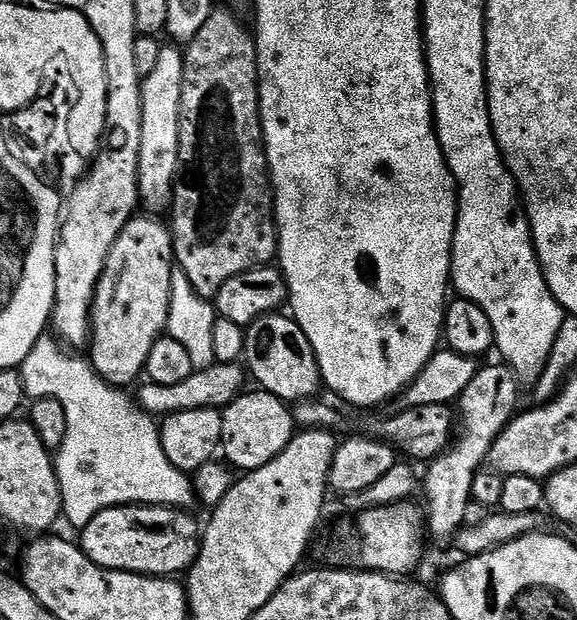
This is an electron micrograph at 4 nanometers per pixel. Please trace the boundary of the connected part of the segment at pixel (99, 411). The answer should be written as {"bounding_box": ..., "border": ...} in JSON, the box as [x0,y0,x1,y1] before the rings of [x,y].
{"bounding_box":[21,337,195,529],"border":[[[44,337],[37,341],[37,345],[33,345],[33,349],[29,353],[29,357],[25,357],[25,361],[21,365],[21,374],[23,377],[24,392],[32,400],[44,399],[45,397],[53,397],[57,401],[61,401],[62,407],[65,408],[65,421],[69,421],[69,426],[65,429],[65,441],[59,446],[57,454],[54,456],[53,462],[55,464],[55,472],[59,478],[59,488],[63,494],[63,515],[68,519],[76,529],[82,529],[89,525],[89,521],[93,521],[93,517],[97,517],[97,513],[101,513],[110,507],[123,506],[171,506],[180,509],[189,509],[195,499],[193,485],[190,481],[192,479],[186,472],[177,470],[172,465],[168,457],[165,455],[164,449],[161,447],[159,437],[158,422],[154,416],[148,414],[138,405],[134,398],[127,395],[128,392],[120,388],[112,387],[110,383],[106,383],[99,374],[96,373],[95,368],[91,366],[86,358],[78,359],[78,354],[72,353],[58,338]]]}

